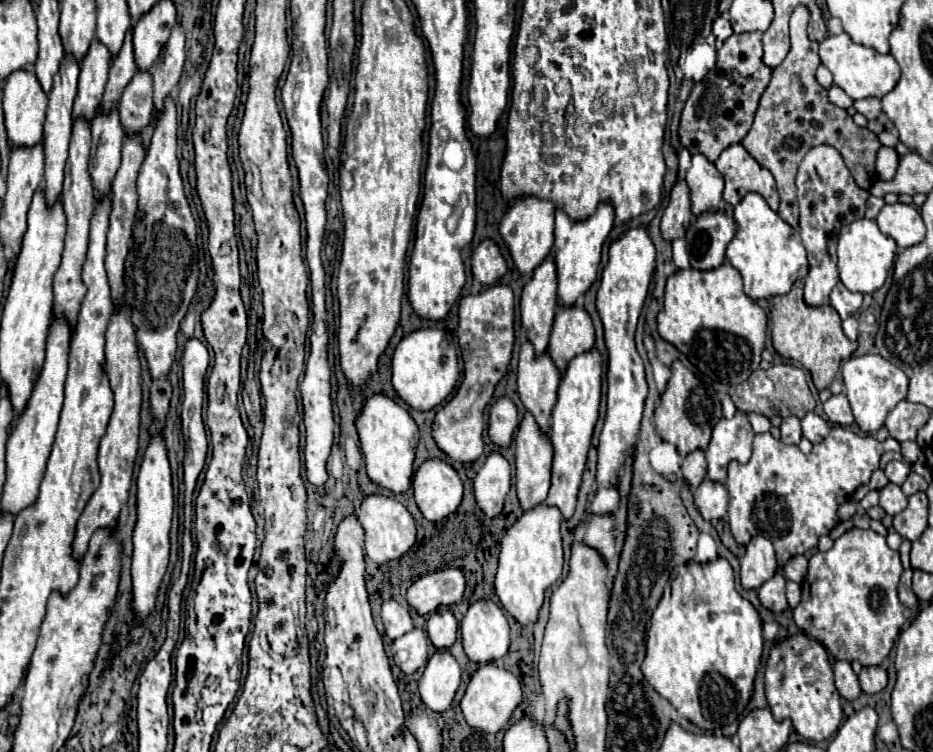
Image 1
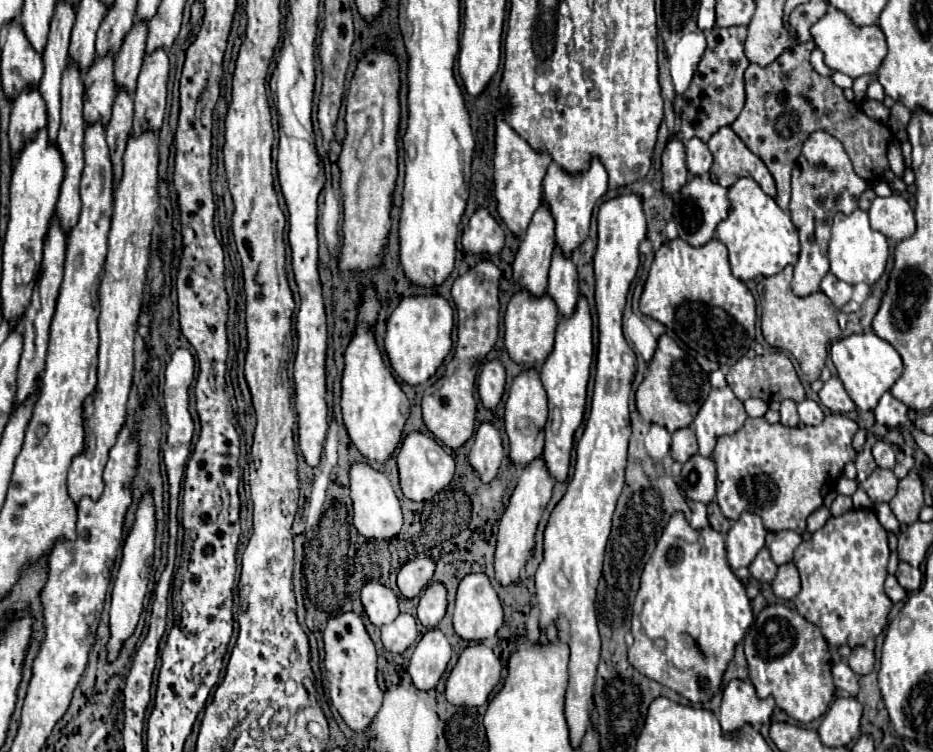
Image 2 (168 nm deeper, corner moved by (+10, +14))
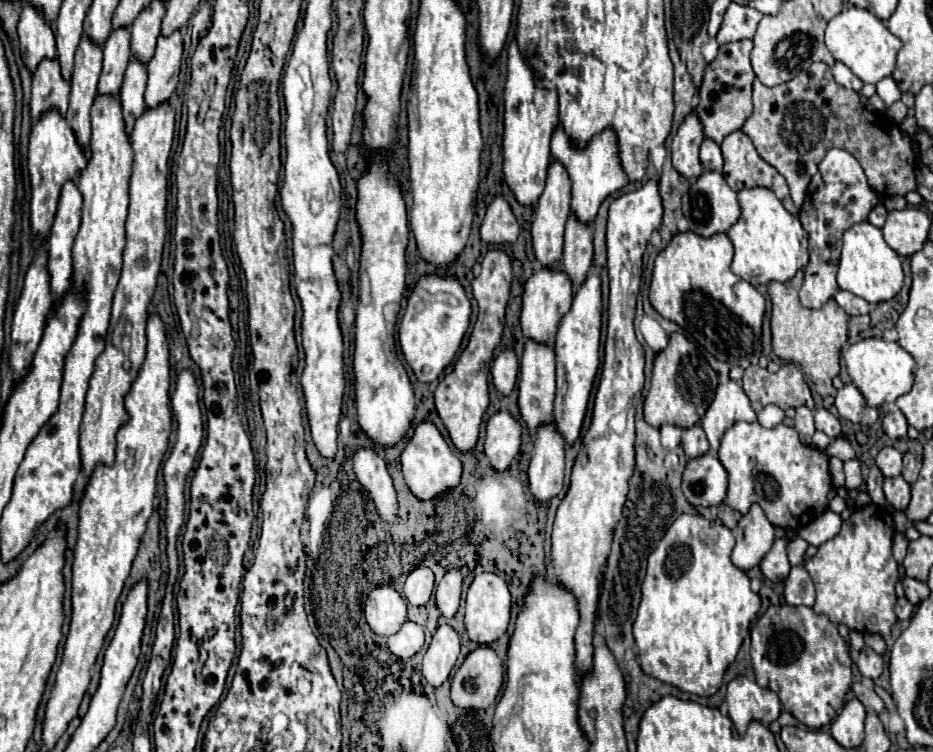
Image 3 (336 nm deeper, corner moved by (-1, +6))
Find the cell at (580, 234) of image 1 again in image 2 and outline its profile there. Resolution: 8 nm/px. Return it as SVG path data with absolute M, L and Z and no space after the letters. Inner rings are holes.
M597 158L591 160L589 170L583 174L565 174L561 168L557 168L557 164L551 162L547 176L543 180L543 200L553 214L555 242L565 258L569 258L587 240L593 208L605 192L607 192L607 172Z

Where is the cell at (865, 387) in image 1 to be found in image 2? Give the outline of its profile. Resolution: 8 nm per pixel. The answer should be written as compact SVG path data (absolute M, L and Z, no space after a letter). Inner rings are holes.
M873 332L841 338L831 344L829 354L837 368L837 378L843 382L845 392L849 394L849 398L855 402L855 406L861 412L873 410L877 406L879 398L887 390L891 390L891 386L903 372L903 362L901 362L901 356L897 354L897 350L889 342L877 338Z

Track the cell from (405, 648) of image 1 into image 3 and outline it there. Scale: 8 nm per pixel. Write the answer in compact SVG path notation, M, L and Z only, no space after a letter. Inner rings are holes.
M404 622L400 630L388 636L388 648L398 658L412 658L424 646L424 630L414 622Z

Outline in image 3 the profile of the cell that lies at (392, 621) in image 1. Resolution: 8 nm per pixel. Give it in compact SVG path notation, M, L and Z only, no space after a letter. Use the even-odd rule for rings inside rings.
M378 586L368 594L364 616L374 634L390 636L406 620L406 602L392 586Z

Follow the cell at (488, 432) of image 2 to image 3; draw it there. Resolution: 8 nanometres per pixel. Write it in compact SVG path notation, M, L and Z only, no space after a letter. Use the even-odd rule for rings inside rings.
M500 410L494 416L490 416L490 420L486 422L484 452L492 468L506 470L514 460L514 456L518 454L520 442L522 442L522 426L508 410Z

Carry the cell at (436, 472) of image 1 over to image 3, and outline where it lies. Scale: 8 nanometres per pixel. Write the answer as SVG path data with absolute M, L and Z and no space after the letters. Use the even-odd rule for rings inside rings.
M428 420L420 422L414 428L414 434L410 436L410 440L406 442L400 454L400 464L402 464L402 474L406 478L406 484L412 488L416 496L420 496L420 500L432 500L438 494L460 484L462 464L456 458L456 454L450 450L450 446L446 444L446 440L442 438L440 430Z

